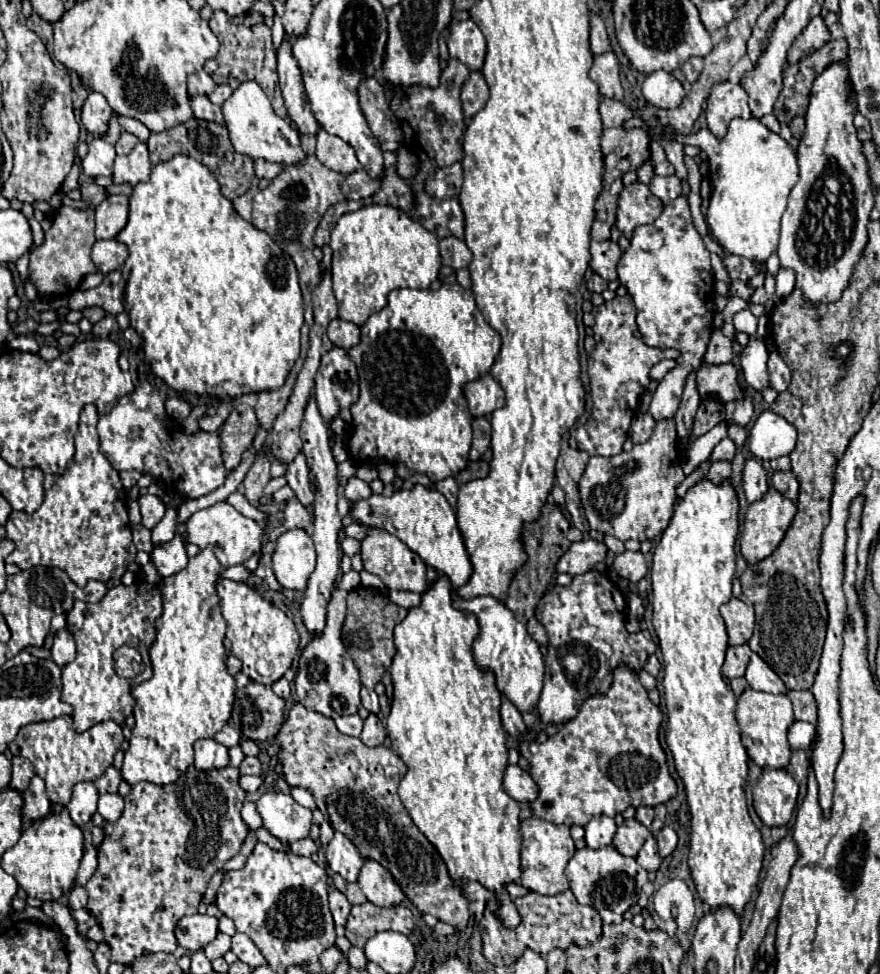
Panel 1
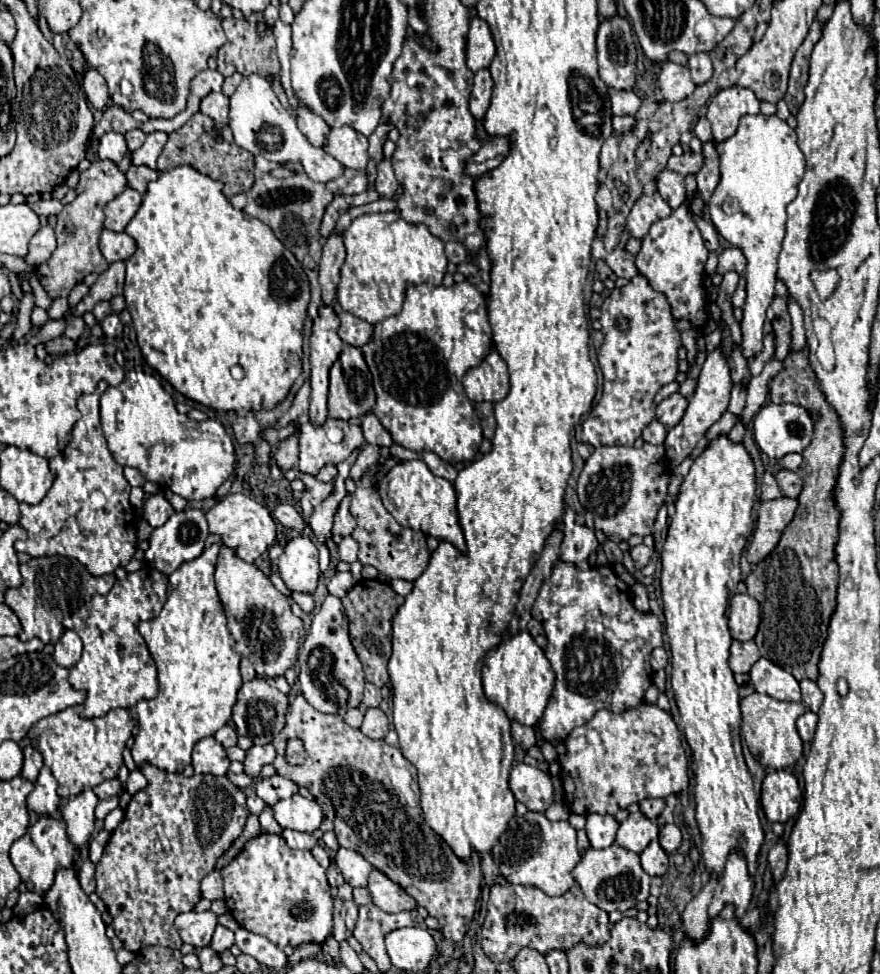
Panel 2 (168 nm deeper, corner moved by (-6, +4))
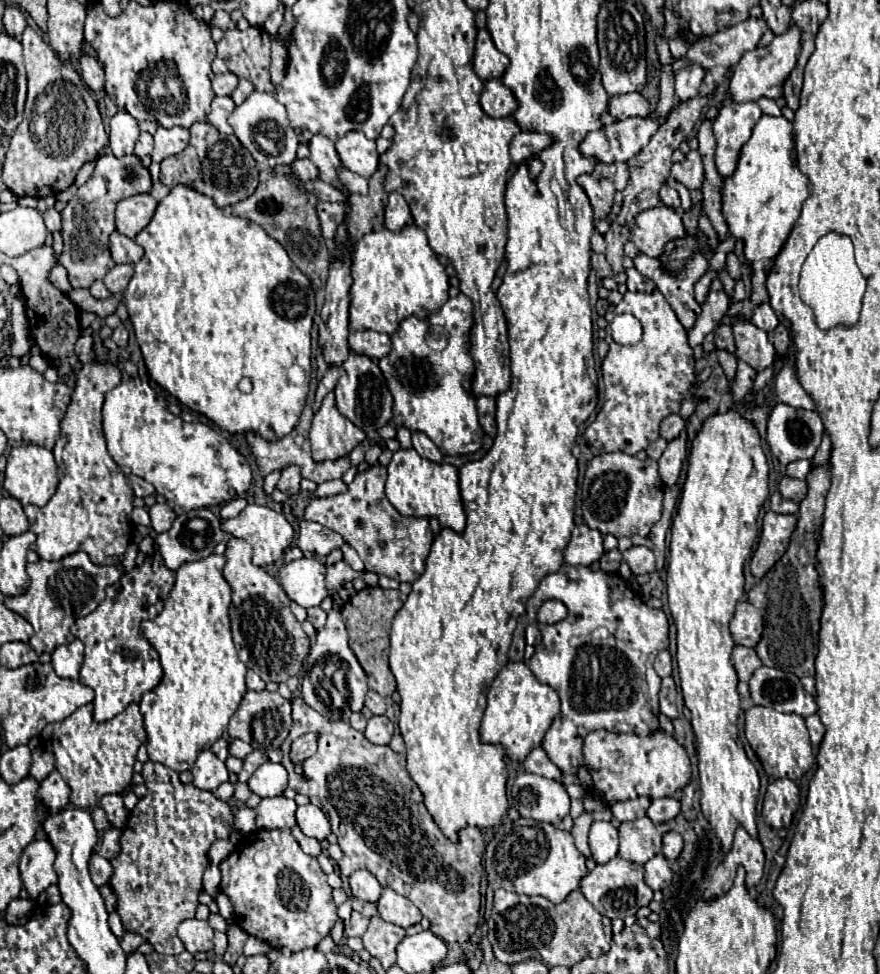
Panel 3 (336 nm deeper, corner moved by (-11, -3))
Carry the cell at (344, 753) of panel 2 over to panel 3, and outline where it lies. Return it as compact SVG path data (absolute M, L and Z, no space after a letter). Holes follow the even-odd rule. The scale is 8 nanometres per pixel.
M293 698L293 728L287 736L287 740L281 744L283 750L283 766L289 772L289 788L293 788L299 794L305 794L311 798L311 802L331 802L335 806L341 824L337 842L343 850L343 858L337 862L343 876L349 876L351 872L363 868L369 870L373 876L377 876L381 886L387 886L395 890L397 894L409 898L423 916L431 922L431 932L445 942L457 942L465 944L473 932L477 930L479 922L479 910L481 910L481 874L483 874L483 852L485 852L485 838L479 828L465 828L459 834L459 842L451 842L443 836L443 832L433 822L431 814L427 812L423 804L423 794L419 786L413 782L409 772L405 770L405 756L393 752L389 746L377 746L371 744L363 732L357 732L351 728L345 720L327 720L319 712L315 712L311 706L303 702L303 698ZM313 732L317 734L317 752L309 760L303 762L303 776L295 774L293 764L289 760L289 746L295 738Z

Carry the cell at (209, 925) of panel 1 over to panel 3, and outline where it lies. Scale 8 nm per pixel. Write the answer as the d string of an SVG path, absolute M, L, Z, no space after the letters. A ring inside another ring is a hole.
M183 920L177 928L177 934L185 944L185 950L191 954L213 948L213 928L203 920Z

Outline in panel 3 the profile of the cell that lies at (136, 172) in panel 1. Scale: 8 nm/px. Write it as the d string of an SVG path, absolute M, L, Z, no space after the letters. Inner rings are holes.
M159 126L155 132L155 148L153 148L151 160L161 162L167 156L179 154L187 146L187 142L189 142L189 130L185 130L181 126L175 126L169 130Z

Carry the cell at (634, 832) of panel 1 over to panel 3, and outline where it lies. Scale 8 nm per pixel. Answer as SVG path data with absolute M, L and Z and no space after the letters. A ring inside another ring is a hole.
M643 816L619 826L619 856L637 864L645 864L661 852L661 834L653 822Z

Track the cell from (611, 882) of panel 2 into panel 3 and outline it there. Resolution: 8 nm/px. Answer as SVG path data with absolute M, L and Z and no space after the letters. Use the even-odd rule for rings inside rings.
M611 858L607 864L597 864L581 880L581 892L595 906L595 910L607 918L627 918L635 916L641 906L649 906L653 900L653 890L643 882L643 866L625 858Z

